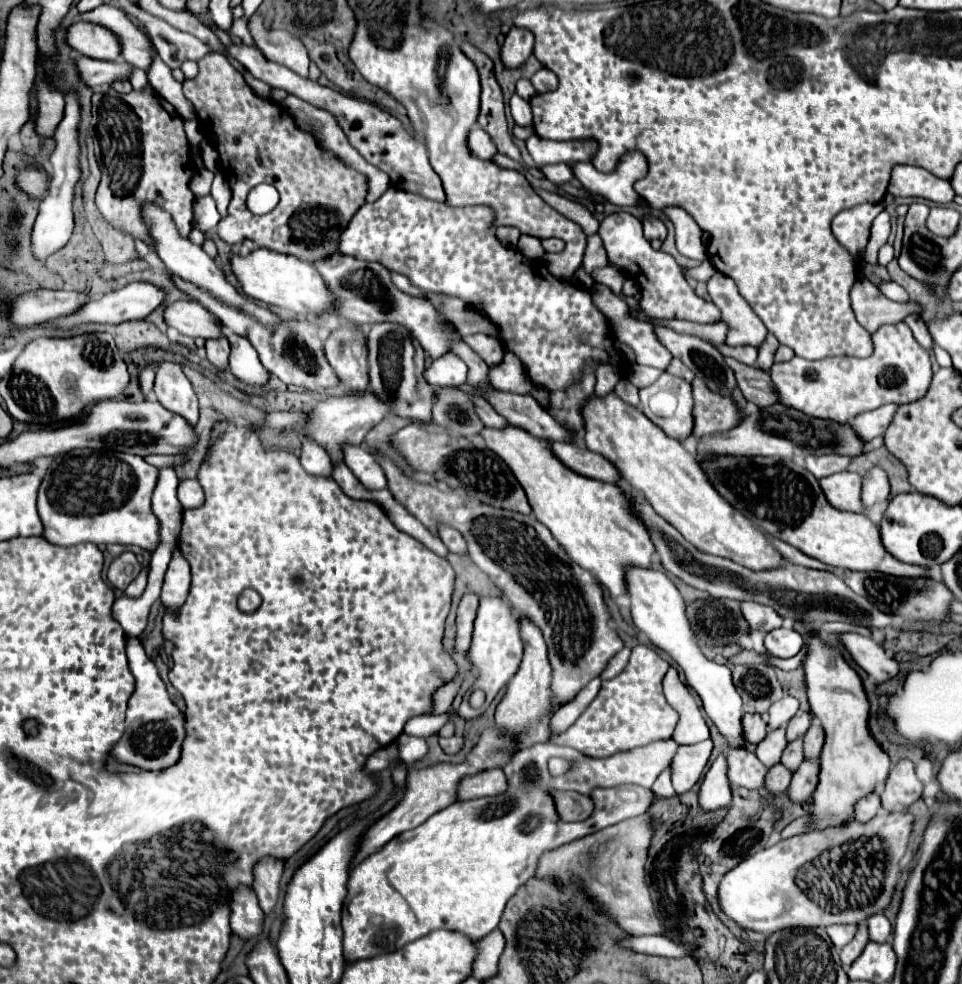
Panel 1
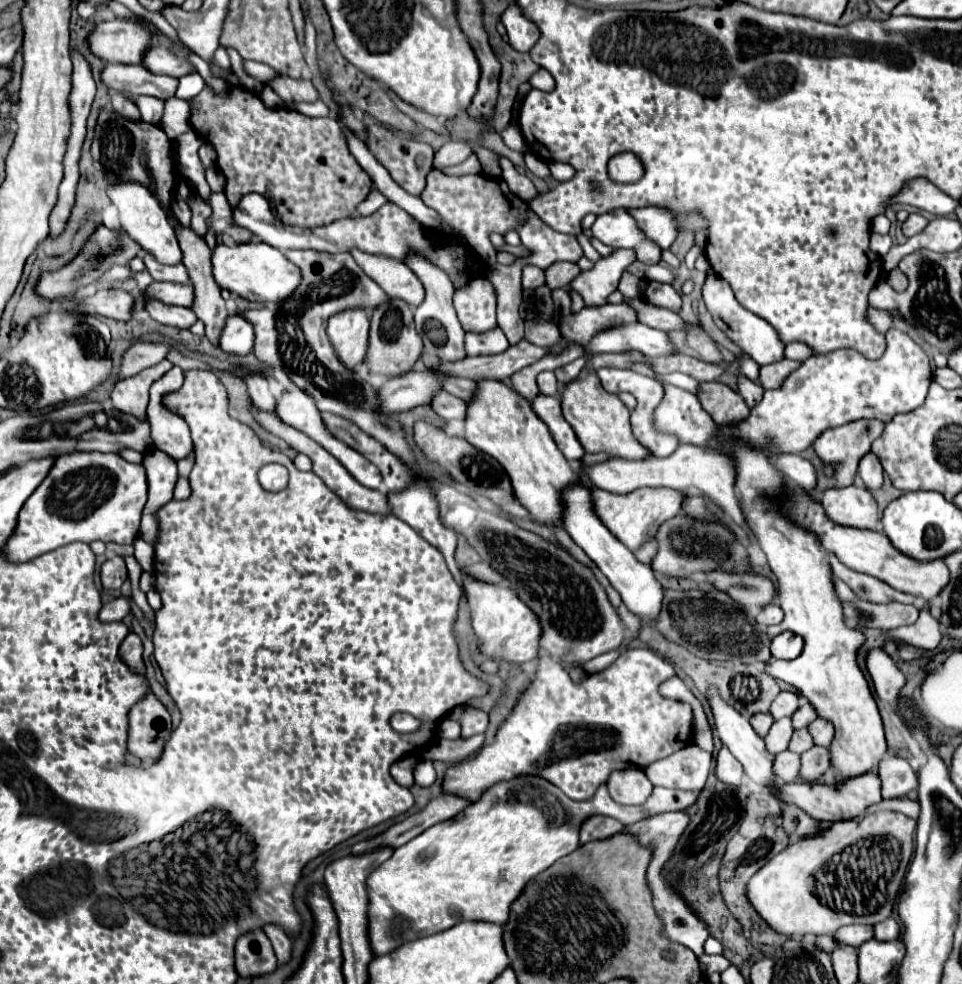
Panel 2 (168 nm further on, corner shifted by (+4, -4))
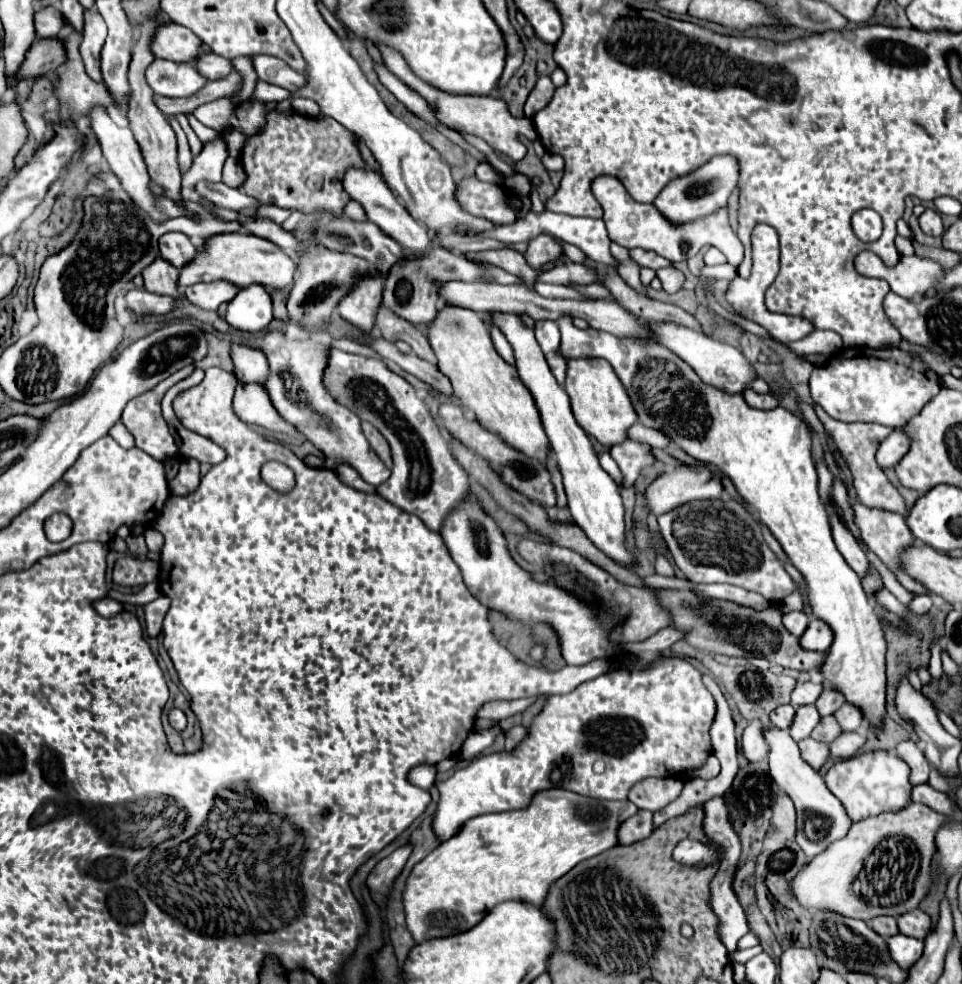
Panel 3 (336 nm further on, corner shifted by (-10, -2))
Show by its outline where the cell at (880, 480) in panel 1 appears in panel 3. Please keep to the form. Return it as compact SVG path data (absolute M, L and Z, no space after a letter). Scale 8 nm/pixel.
M899 428L899 430L893 430L879 446L877 450L877 462L881 468L887 468L887 466L895 466L907 452L909 452L909 436Z

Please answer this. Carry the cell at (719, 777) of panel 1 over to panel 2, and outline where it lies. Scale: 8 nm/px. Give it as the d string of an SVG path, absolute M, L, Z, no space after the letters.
M723 746L717 754L717 764L715 764L715 776L723 784L729 786L739 786L741 776L743 776L743 766L733 758L733 754Z

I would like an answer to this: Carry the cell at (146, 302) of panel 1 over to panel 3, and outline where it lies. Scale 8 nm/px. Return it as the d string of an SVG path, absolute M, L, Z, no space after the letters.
M227 280L211 284L193 284L185 290L185 298L205 310L217 310L223 302L231 302L237 296L239 288Z

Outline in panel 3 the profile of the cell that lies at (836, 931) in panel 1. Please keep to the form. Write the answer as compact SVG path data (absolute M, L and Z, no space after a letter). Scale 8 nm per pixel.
M877 916L877 918L873 918L873 920L869 922L869 926L871 926L877 934L881 934L883 938L895 936L895 934L899 932L897 920L895 920L893 916Z

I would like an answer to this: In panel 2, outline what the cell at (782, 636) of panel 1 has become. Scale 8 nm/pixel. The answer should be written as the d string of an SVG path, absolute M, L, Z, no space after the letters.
M781 632L771 640L771 656L773 658L797 658L803 650L803 638L793 632Z

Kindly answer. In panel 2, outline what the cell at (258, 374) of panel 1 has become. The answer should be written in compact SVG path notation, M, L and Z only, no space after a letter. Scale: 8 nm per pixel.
M229 316L221 334L221 348L233 356L247 356L253 348L253 328L241 316Z

